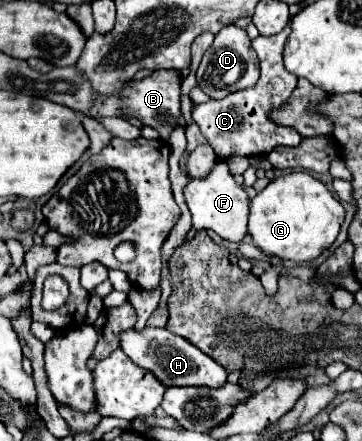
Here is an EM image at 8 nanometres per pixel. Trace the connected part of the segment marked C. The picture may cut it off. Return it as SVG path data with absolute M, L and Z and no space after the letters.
M286 26L274 36L258 36L256 40L252 40L252 48L256 50L260 60L260 80L254 88L238 90L222 100L208 100L206 104L194 106L192 118L200 126L202 136L208 140L220 160L230 160L234 156L266 156L276 146L296 146L302 140L302 136L294 128L276 124L272 120L272 112L278 110L290 98L298 84L298 78L290 74L282 64L282 50L288 34L290 26Z

